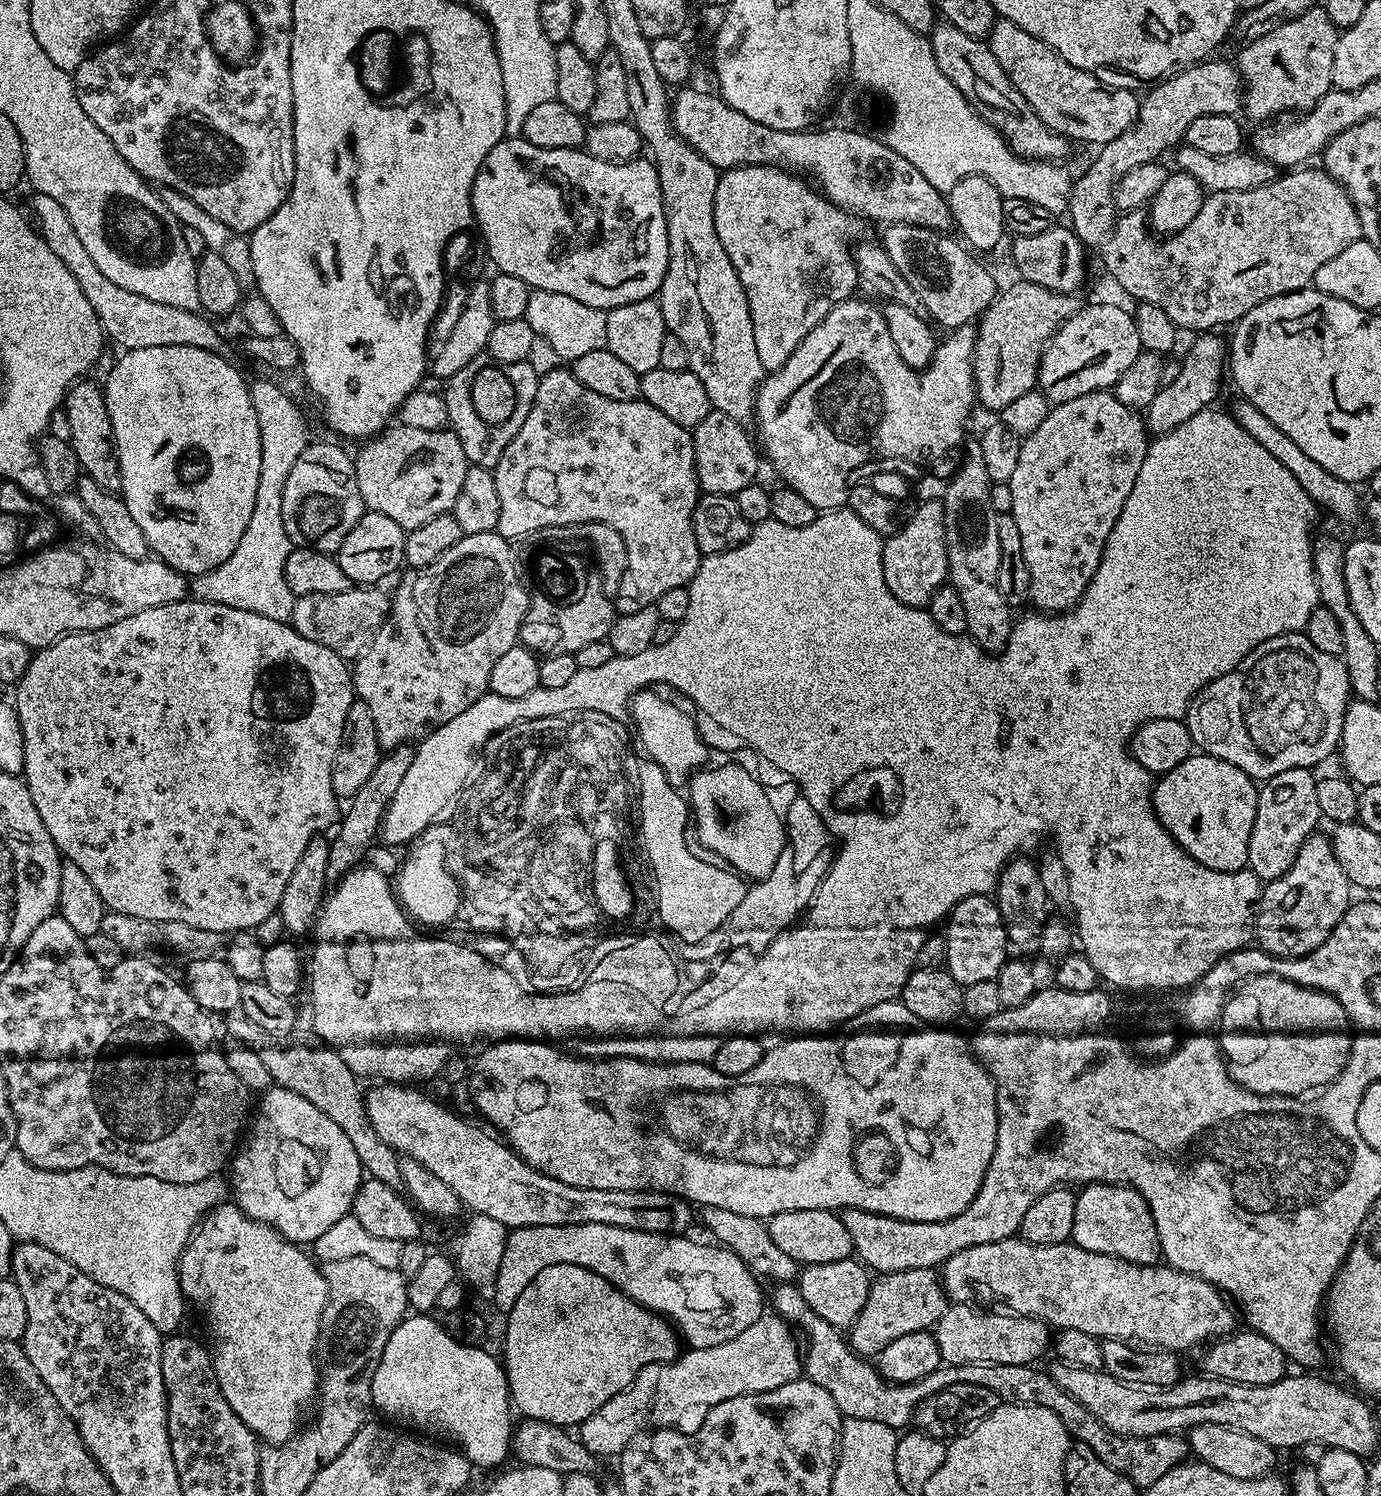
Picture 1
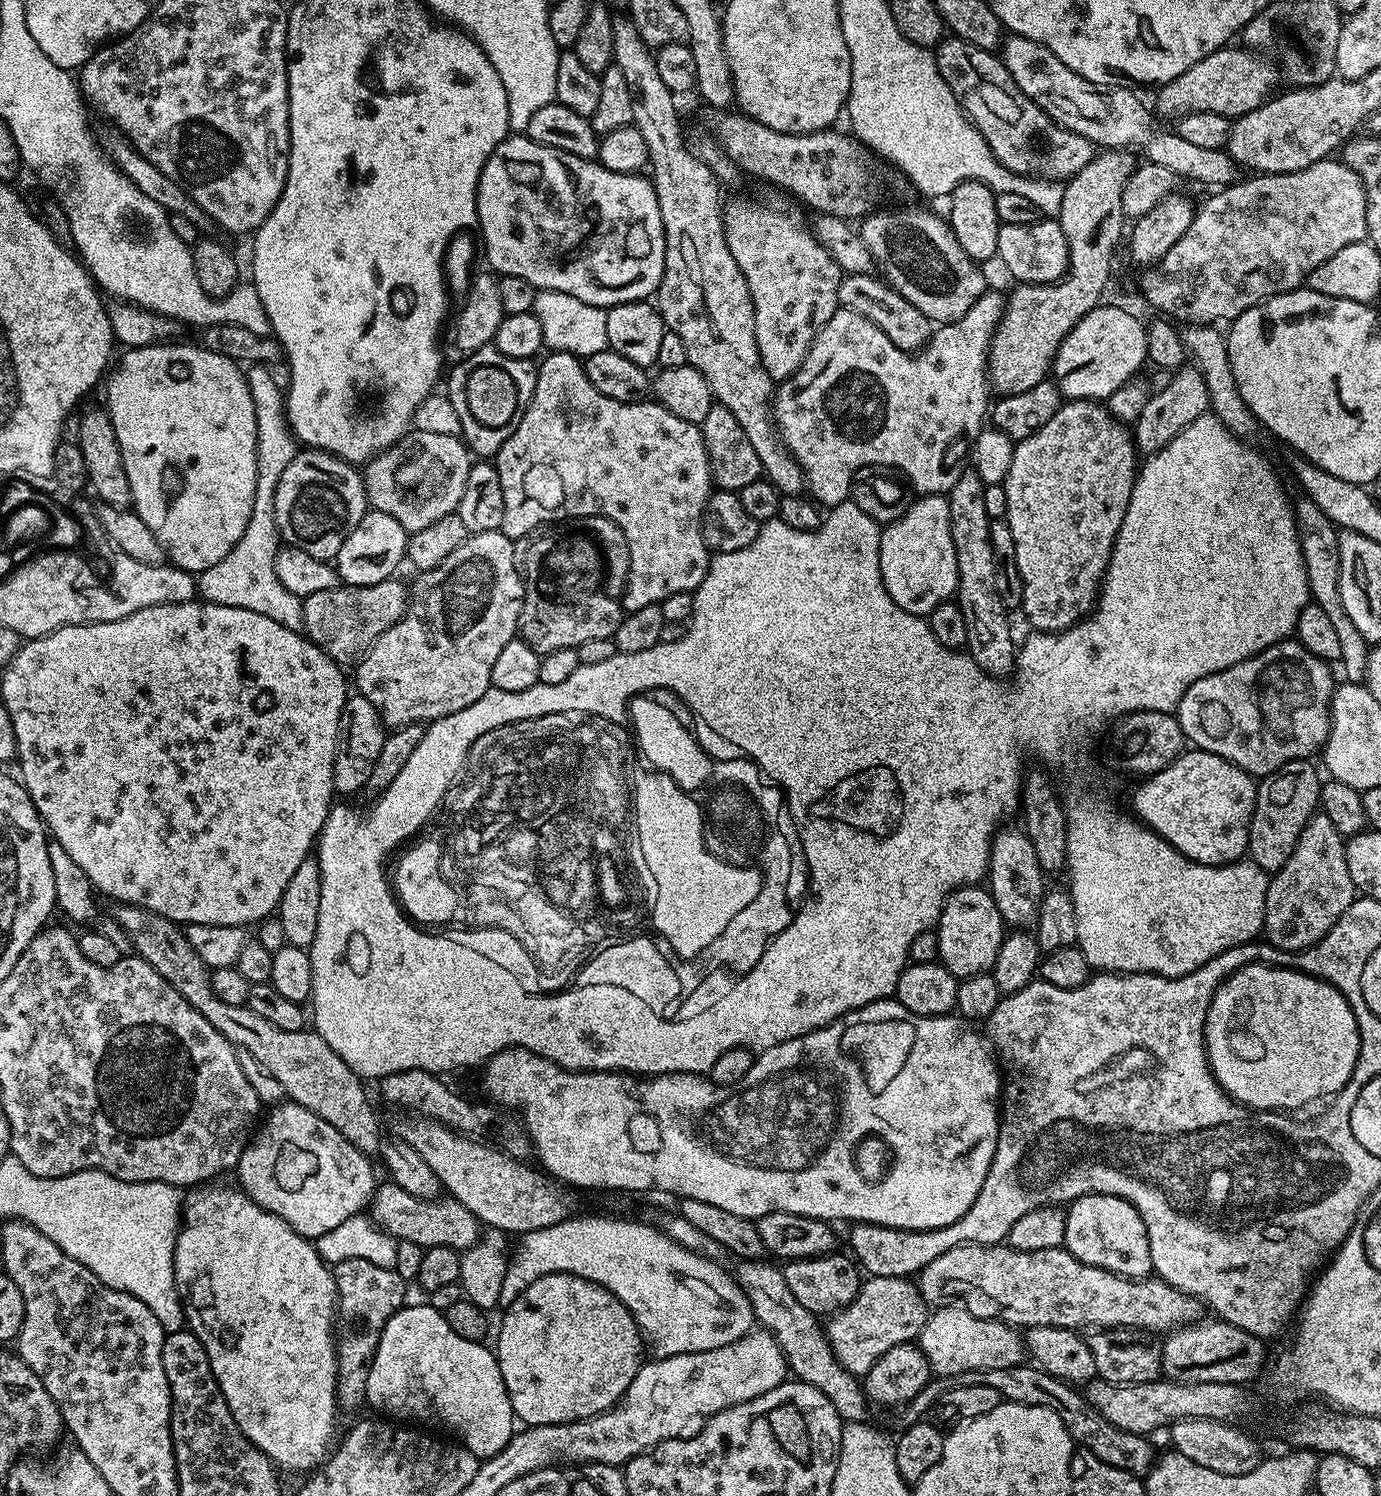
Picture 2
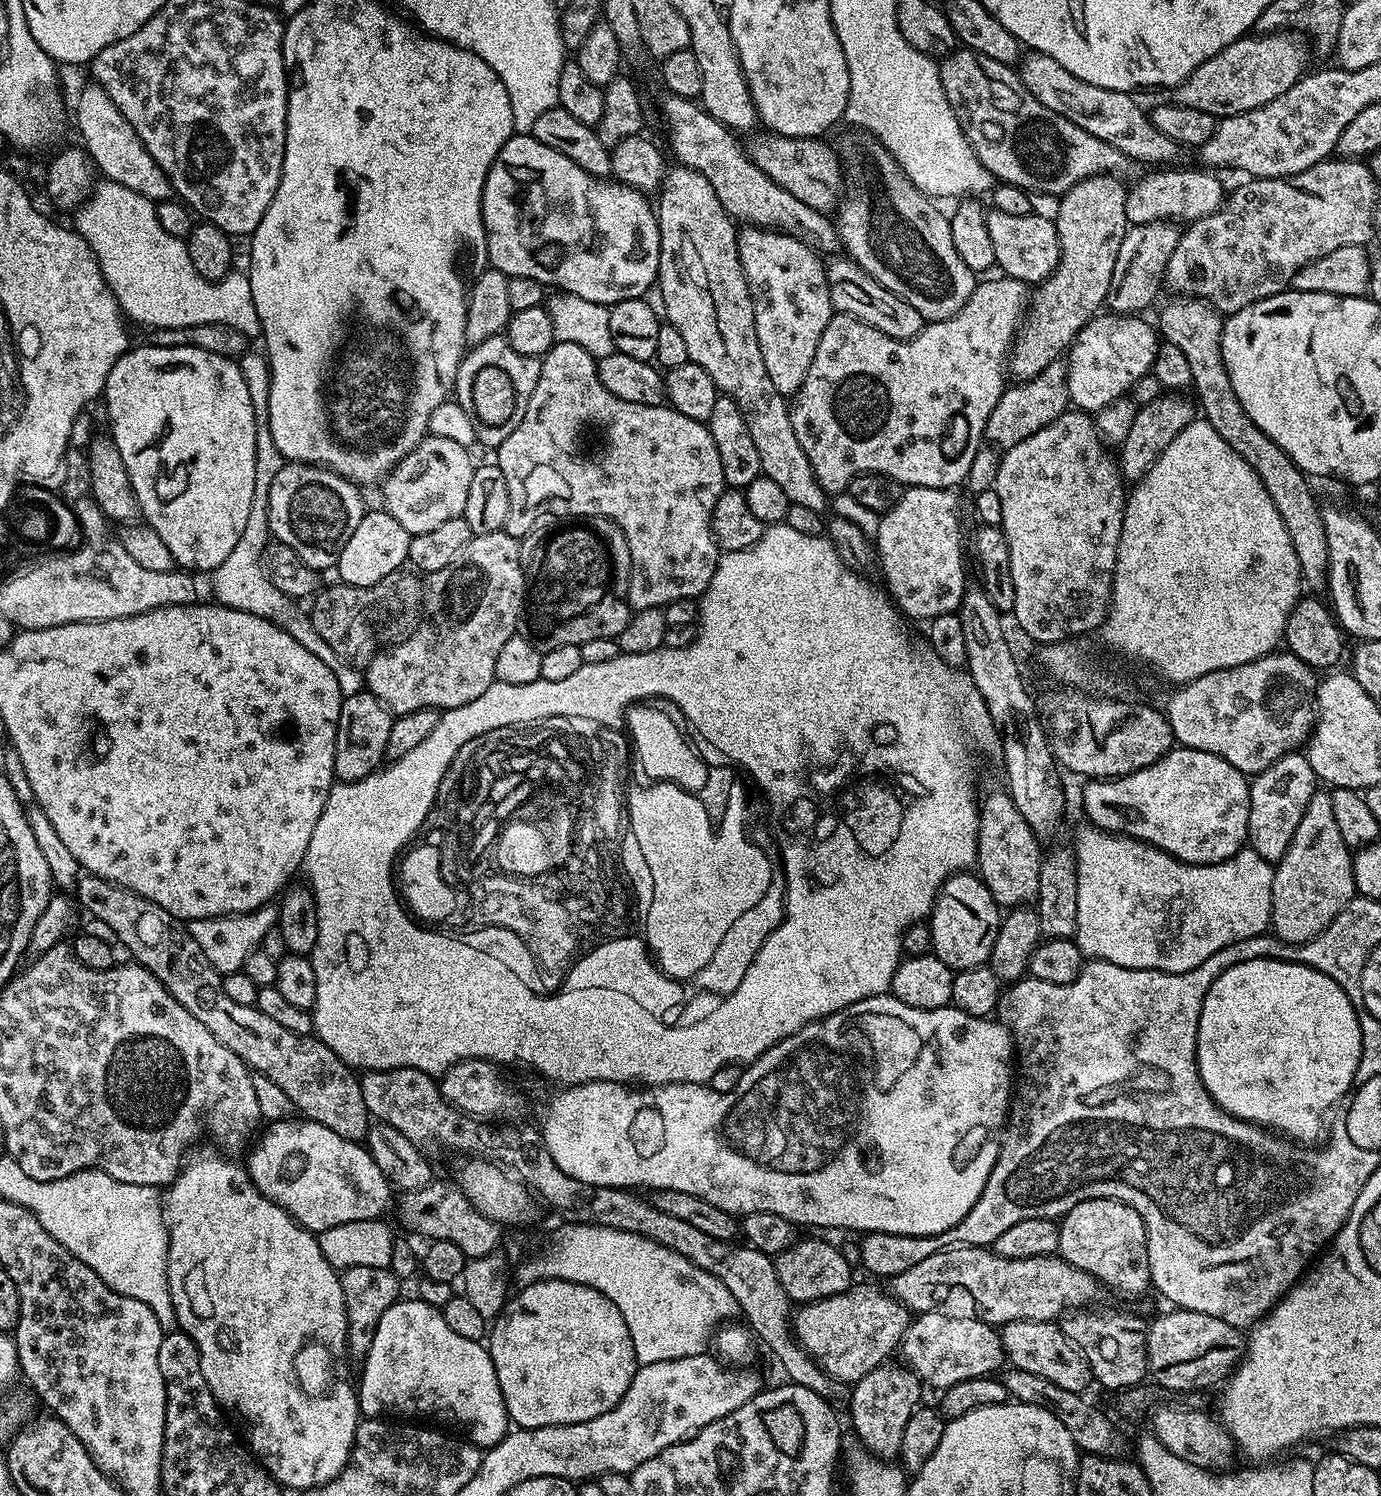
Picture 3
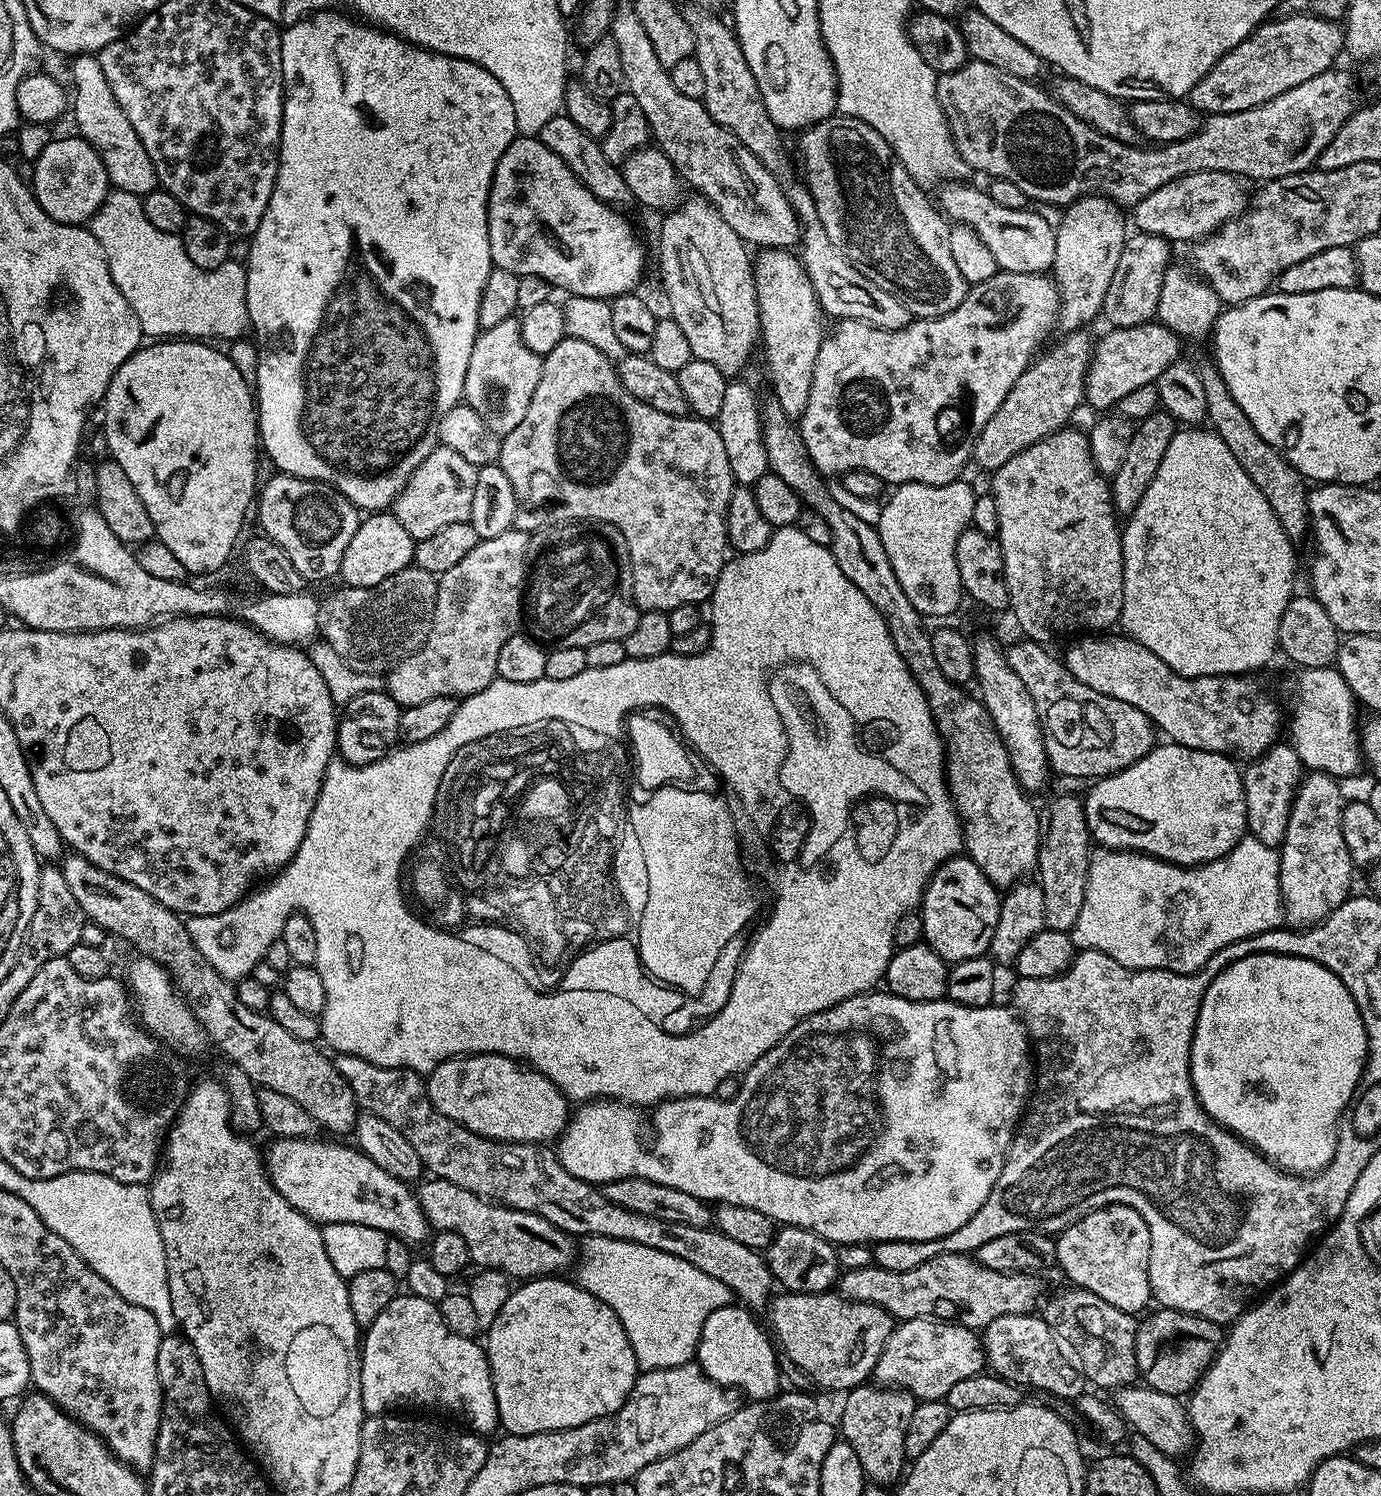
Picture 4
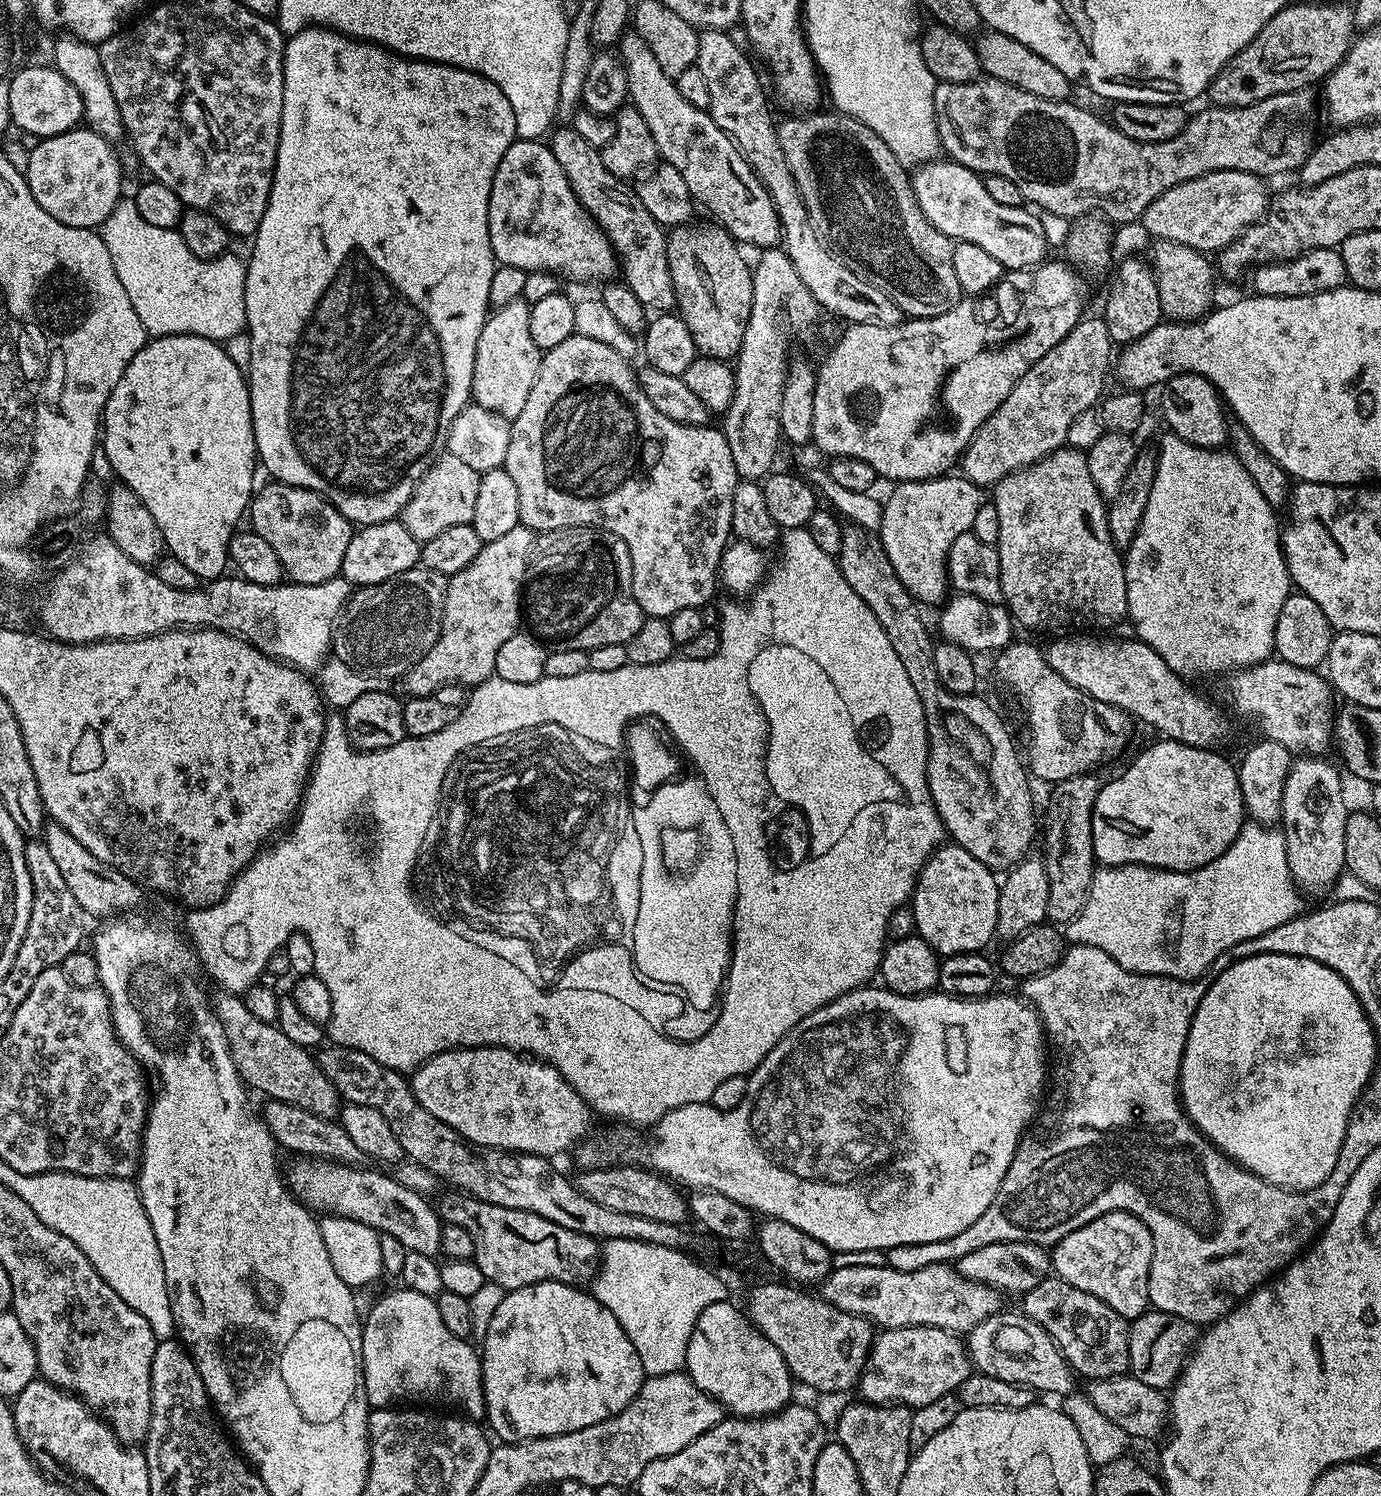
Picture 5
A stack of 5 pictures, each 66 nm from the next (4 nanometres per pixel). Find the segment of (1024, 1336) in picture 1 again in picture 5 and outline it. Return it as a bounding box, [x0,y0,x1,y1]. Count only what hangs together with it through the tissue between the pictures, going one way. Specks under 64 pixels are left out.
[858,1326,973,1410]

